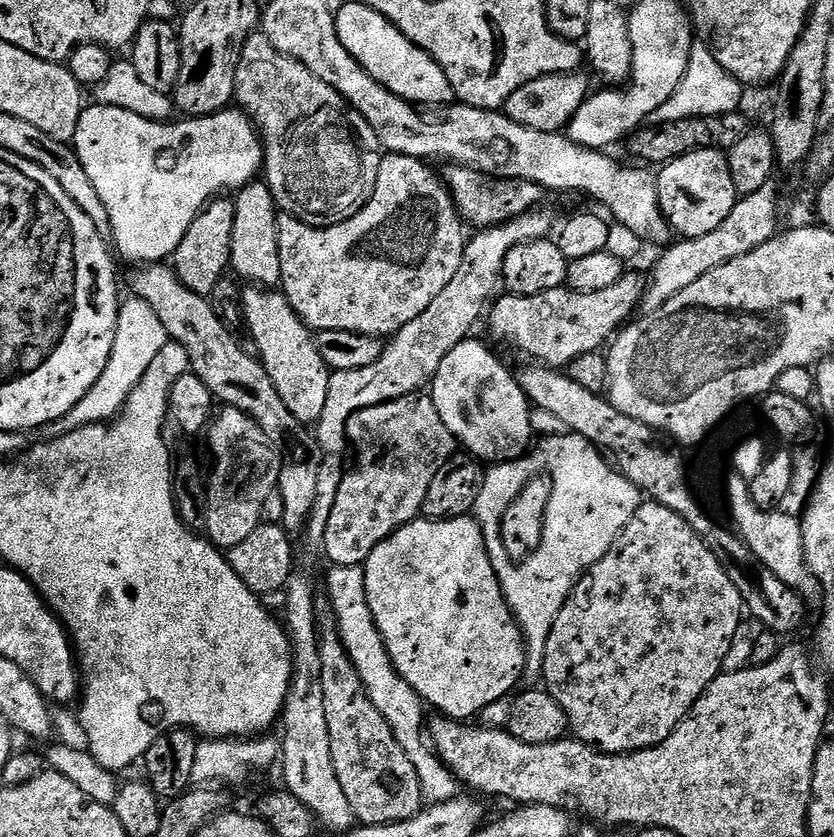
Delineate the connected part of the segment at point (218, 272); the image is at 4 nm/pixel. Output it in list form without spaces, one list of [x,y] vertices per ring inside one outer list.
[[[216,198],[207,203],[205,208],[187,228],[175,252],[172,267],[179,280],[200,296],[209,297],[219,282],[222,274],[229,269],[228,250],[233,238],[234,208],[232,200]]]

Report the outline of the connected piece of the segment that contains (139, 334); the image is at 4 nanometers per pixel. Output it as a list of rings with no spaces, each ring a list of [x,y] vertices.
[[[130,296],[119,305],[120,312],[117,318],[117,330],[114,338],[114,349],[100,378],[91,387],[89,395],[95,396],[120,396],[126,398],[131,394],[134,386],[146,374],[147,367],[154,362],[155,355],[169,343],[170,337],[166,328],[158,319],[149,305],[142,299]]]

